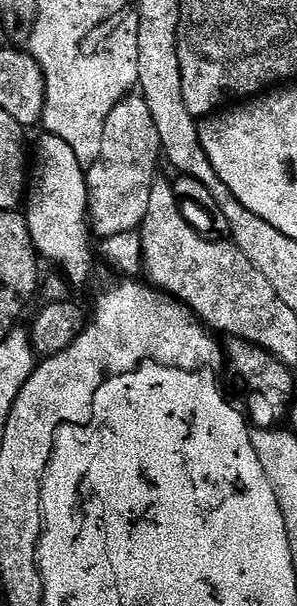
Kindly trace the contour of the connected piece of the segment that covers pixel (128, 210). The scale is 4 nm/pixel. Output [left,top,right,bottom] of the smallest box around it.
[86,96,161,239]

